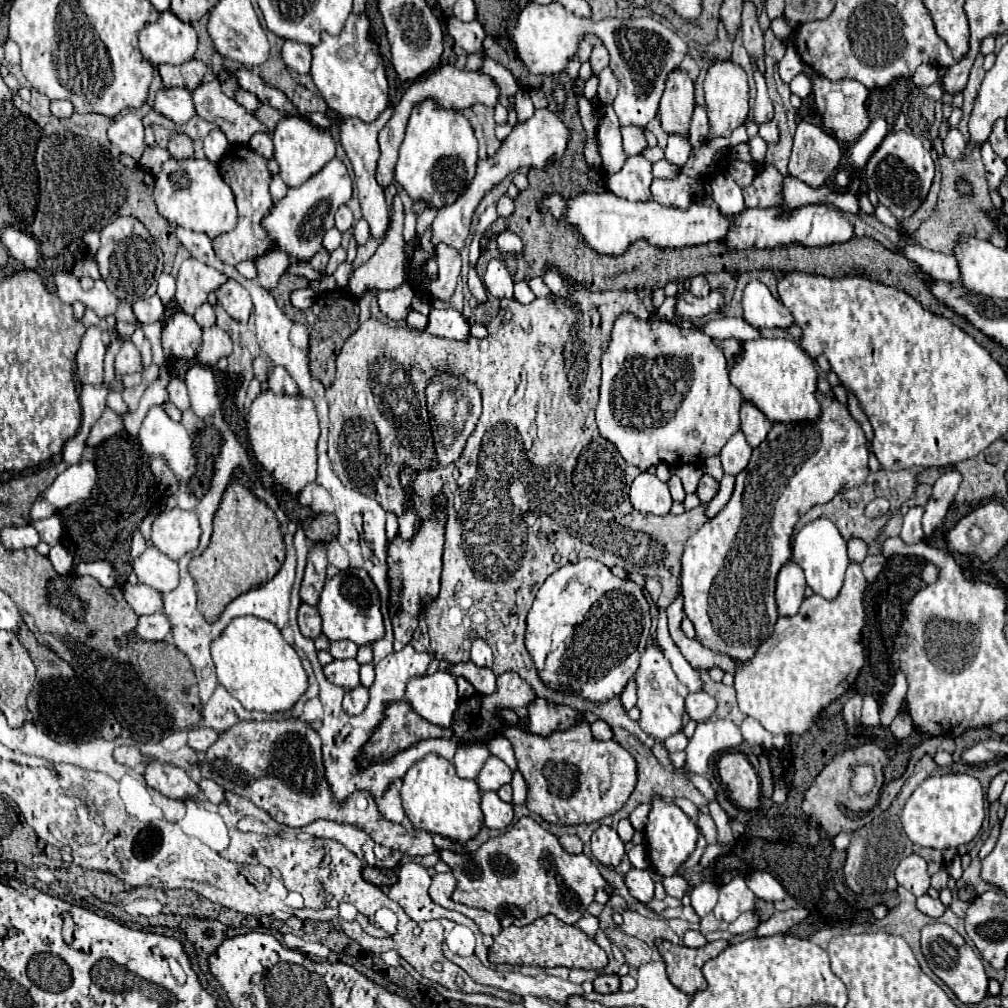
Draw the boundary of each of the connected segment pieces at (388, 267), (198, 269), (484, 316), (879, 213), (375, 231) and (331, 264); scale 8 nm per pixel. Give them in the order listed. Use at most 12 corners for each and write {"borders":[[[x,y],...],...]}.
{"borders":[[[394,197],[390,231],[364,265],[354,269],[350,293],[388,291],[408,277],[402,223]],[[190,257],[176,277],[176,303],[194,315],[226,279]],[[488,293],[486,305],[472,309],[470,323],[488,325],[500,309],[498,299]],[[882,205],[876,207],[876,219],[886,227],[900,229],[898,219]],[[392,117],[336,121],[356,173],[358,199],[372,237],[388,229],[384,189],[376,181],[378,133]],[[342,247],[330,253],[326,275],[332,275],[342,261],[346,251]]]}

